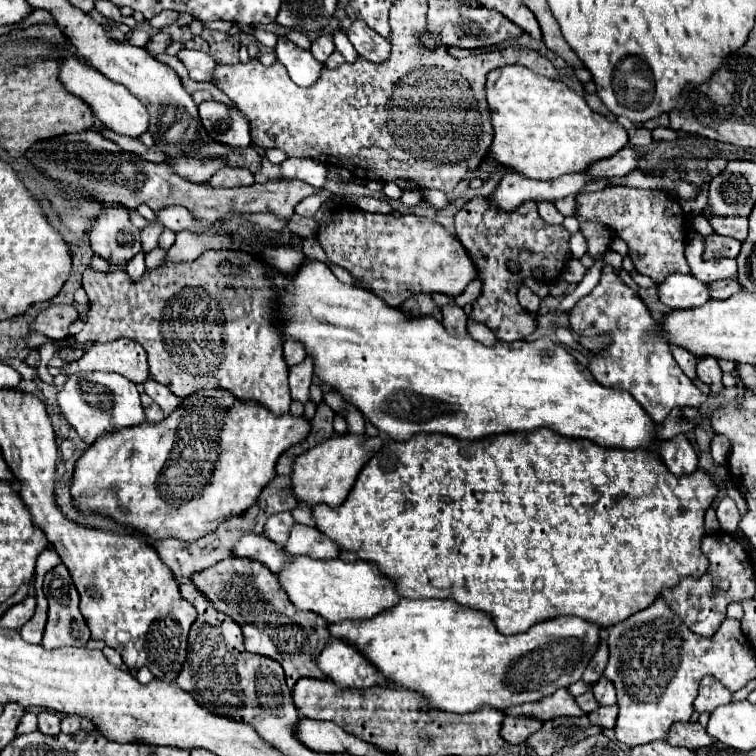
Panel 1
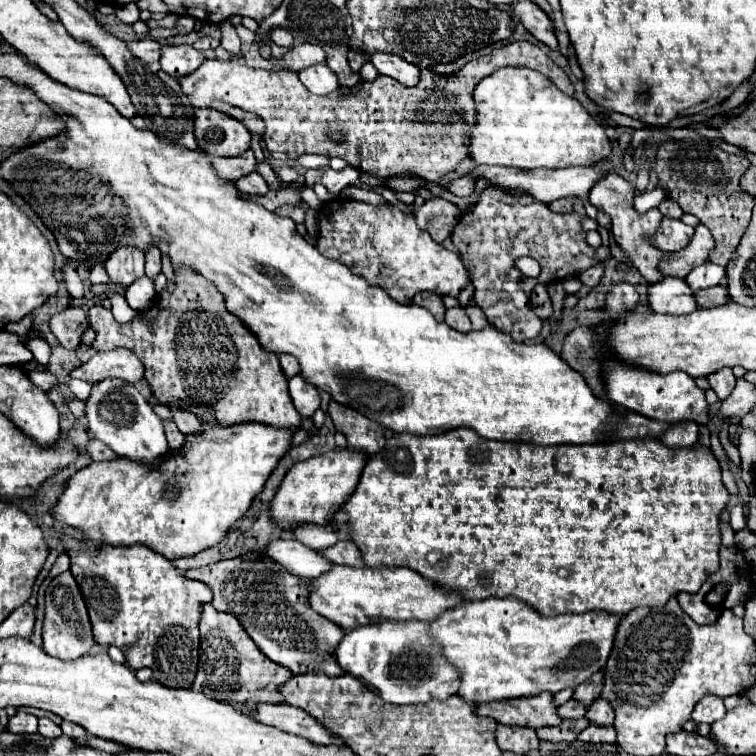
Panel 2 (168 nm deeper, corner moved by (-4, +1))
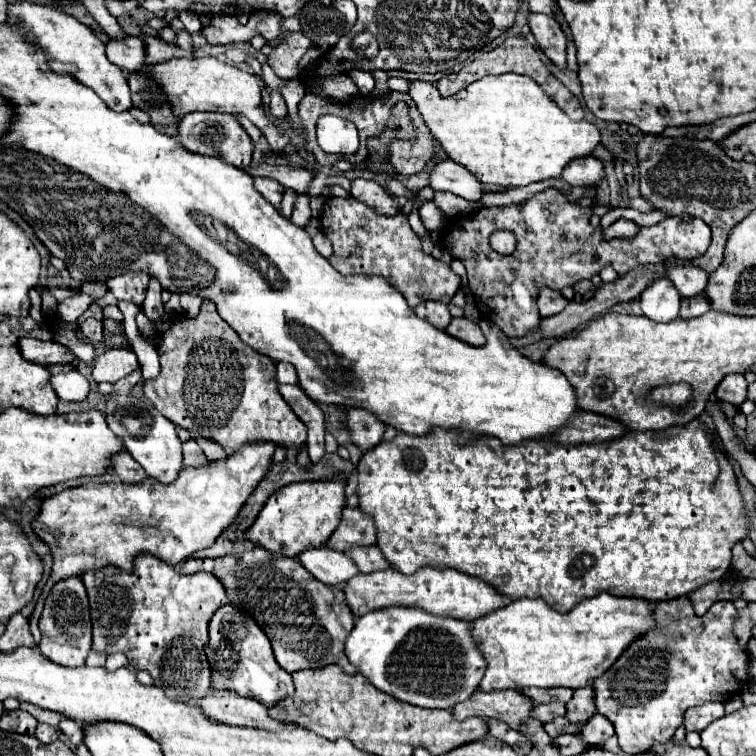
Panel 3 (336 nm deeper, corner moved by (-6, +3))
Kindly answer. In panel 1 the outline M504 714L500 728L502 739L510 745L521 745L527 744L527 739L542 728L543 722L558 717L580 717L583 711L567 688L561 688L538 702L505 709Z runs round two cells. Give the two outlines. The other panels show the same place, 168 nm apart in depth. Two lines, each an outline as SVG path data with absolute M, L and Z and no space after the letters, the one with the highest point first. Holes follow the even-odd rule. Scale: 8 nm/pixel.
M567 688L554 691L552 695L539 699L538 702L523 703L504 710L505 716L522 716L540 721L548 721L558 717L580 717L583 711L579 710L575 697L568 693Z
M504 716L500 735L510 745L527 744L527 739L542 728L543 721L522 716Z

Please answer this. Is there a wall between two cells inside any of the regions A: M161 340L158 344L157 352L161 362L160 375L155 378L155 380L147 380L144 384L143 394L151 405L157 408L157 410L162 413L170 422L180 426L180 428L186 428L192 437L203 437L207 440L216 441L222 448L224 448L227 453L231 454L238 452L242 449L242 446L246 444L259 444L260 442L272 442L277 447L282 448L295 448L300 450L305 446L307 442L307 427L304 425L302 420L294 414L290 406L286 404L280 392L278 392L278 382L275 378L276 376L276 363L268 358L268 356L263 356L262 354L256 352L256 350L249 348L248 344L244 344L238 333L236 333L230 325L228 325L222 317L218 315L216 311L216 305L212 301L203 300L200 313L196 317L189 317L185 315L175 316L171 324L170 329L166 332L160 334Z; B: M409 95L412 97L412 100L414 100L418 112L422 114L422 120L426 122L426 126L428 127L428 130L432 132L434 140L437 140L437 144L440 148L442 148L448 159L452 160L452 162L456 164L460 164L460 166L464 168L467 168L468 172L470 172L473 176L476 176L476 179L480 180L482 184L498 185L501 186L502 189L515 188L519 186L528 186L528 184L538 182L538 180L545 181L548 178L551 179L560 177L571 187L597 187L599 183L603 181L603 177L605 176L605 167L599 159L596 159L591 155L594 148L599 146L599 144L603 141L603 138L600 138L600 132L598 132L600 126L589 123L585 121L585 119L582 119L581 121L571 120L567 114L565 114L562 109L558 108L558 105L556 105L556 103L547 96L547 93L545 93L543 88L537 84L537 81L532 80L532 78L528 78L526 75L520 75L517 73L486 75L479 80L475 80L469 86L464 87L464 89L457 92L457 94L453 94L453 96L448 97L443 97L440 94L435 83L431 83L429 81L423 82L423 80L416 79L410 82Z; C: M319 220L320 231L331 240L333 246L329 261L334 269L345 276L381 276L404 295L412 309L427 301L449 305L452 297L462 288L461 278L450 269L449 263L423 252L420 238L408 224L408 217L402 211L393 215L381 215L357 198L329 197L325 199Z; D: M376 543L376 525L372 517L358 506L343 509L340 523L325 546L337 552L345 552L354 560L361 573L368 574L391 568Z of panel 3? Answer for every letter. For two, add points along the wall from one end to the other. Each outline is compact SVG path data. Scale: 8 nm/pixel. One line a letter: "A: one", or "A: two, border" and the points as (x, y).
A: one
B: two, border (591, 155), (574, 158), (562, 169), (560, 176)
C: one
D: two, border (375, 545), (351, 547), (345, 552)

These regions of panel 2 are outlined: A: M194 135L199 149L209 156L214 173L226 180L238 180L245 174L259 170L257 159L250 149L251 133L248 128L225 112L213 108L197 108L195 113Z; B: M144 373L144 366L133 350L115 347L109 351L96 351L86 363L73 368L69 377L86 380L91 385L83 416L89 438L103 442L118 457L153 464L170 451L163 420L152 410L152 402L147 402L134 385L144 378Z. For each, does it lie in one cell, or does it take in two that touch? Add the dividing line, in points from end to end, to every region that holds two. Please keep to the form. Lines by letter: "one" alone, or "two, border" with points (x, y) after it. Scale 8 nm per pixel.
A: two, border (249, 149), (245, 149), (233, 156), (216, 156), (212, 154), (209, 156)
B: two, border (133, 384), (121, 378), (110, 376), (95, 381), (91, 385)

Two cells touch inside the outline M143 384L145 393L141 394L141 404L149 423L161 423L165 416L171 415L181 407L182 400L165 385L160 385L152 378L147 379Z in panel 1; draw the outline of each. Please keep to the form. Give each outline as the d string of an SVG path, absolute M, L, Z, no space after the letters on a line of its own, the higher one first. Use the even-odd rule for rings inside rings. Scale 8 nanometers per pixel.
M152 378L147 379L143 384L144 392L162 409L163 415L171 415L173 411L177 411L181 407L182 400L176 397L165 385L160 385Z
M146 392L141 394L141 404L146 420L148 420L149 423L157 424L164 420L165 415L163 415L162 409L160 409L151 397L146 395Z

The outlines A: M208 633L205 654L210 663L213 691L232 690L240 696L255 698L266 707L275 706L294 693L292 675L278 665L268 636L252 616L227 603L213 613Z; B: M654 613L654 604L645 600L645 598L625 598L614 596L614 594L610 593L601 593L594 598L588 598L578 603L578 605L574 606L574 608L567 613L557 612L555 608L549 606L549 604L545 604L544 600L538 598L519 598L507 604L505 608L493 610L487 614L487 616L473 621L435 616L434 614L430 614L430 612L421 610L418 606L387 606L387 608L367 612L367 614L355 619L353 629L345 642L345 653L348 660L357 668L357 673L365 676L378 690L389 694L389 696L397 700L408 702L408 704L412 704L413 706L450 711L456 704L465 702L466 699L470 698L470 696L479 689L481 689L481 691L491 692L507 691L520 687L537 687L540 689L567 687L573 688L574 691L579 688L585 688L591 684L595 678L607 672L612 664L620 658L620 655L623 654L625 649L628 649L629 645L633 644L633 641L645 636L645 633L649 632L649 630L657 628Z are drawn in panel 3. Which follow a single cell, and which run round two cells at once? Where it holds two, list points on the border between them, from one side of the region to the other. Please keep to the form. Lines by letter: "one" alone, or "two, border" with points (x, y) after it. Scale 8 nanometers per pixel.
A: one
B: two, border (473, 621), (472, 640), (480, 650), (485, 663), (479, 688)

